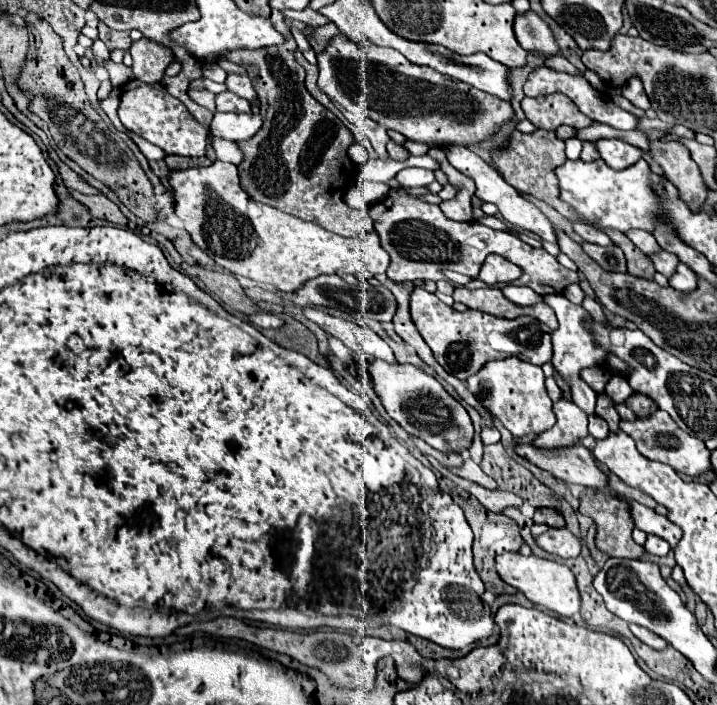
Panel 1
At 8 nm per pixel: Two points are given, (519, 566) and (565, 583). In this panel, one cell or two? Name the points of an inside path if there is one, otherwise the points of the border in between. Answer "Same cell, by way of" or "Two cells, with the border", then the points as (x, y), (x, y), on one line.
Same cell, by way of (540, 578)

